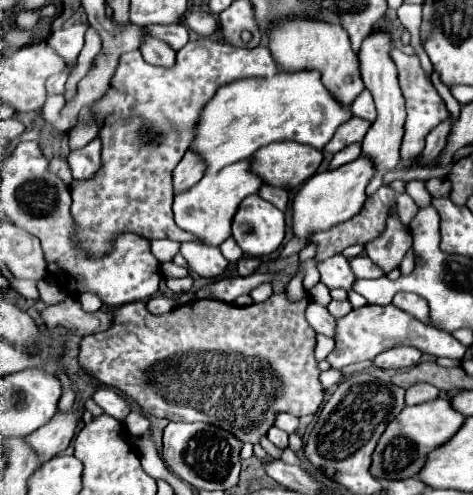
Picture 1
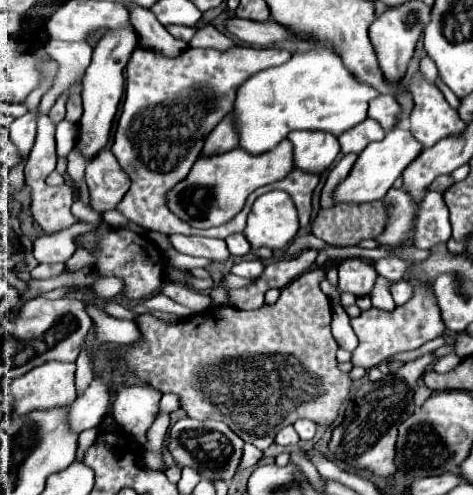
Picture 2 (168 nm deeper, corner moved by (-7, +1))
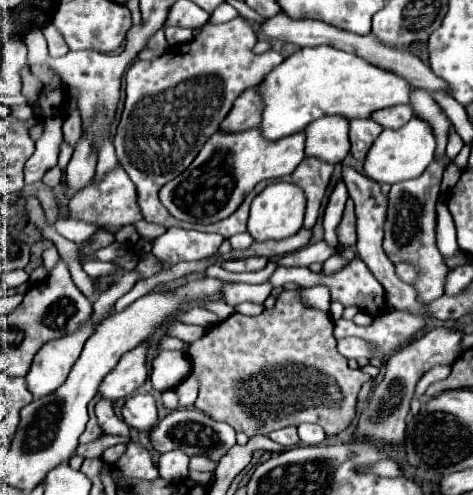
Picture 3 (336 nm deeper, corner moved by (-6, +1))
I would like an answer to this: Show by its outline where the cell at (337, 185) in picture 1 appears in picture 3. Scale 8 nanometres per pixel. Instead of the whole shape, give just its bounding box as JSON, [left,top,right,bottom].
[364,116,434,184]

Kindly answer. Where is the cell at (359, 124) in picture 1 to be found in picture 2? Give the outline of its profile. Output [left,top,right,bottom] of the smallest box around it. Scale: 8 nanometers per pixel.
[339,118,385,154]

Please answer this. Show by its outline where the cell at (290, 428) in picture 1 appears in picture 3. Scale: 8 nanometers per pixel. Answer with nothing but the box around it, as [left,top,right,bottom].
[298,424,326,446]

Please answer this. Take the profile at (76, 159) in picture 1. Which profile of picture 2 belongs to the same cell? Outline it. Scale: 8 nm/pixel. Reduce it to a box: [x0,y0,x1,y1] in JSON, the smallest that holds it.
[85,150,129,214]

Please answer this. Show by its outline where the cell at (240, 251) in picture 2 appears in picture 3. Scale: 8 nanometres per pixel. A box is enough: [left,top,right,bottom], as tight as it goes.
[230,232,252,250]

